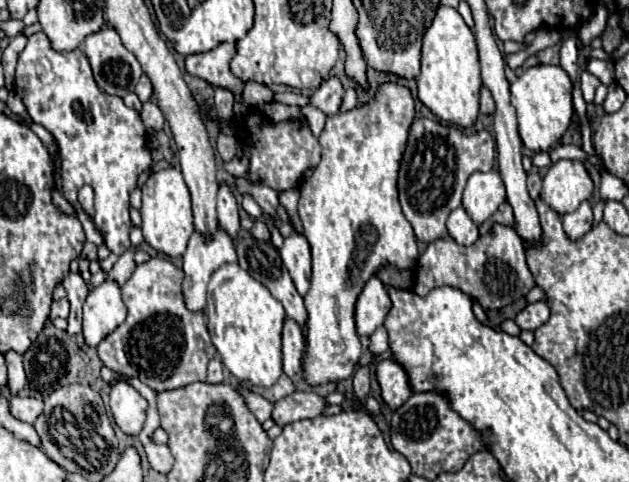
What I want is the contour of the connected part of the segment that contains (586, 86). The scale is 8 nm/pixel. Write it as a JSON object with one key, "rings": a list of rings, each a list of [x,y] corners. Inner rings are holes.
{"rings":[[[582,70],[580,74],[580,88],[582,88],[582,96],[586,102],[592,102],[594,100],[594,90],[600,86],[600,80],[590,74],[588,70]]]}

